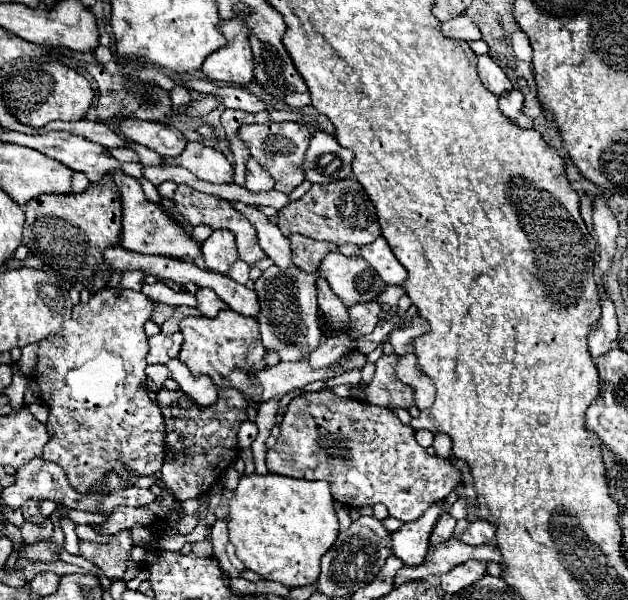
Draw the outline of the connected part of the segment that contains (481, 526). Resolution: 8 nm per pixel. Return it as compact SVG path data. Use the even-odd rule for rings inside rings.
M476 519L472 523L468 523L468 527L462 531L460 539L468 545L482 545L482 543L492 543L496 535L496 527L492 527L492 523L484 521L484 519Z

